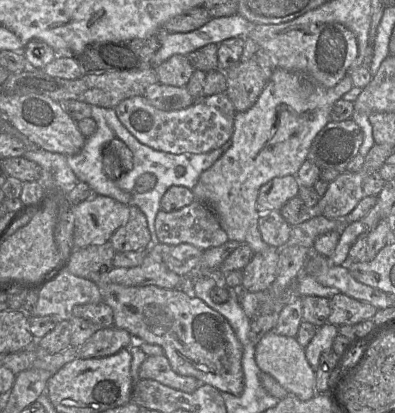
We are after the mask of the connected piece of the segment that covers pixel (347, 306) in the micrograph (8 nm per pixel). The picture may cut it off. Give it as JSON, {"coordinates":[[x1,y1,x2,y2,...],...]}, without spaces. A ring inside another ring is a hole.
{"coordinates":[[338,293,329,299,331,312,328,323,341,325,354,325,372,319,377,308,372,304,354,299,343,293]]}

